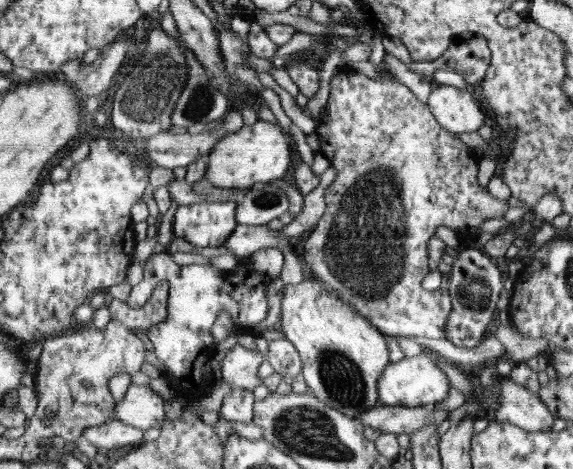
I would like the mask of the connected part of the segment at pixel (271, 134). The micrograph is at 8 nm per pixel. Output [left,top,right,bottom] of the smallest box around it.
[204,119,290,189]

